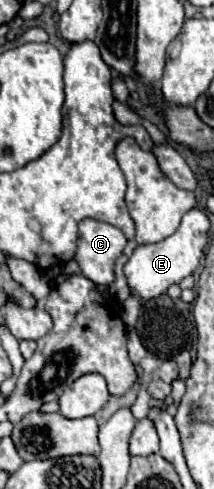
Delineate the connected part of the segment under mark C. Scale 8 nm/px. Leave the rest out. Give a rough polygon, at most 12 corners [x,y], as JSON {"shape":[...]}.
{"shape":[[80,222],[74,260],[96,286],[114,282],[126,236],[120,228]]}

